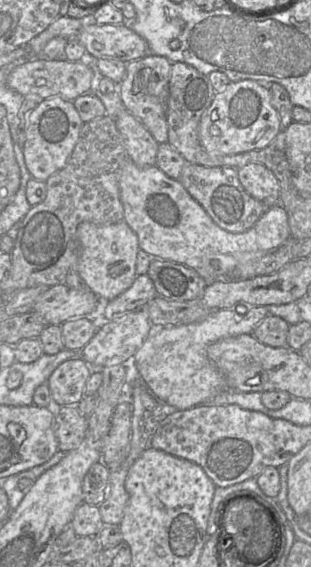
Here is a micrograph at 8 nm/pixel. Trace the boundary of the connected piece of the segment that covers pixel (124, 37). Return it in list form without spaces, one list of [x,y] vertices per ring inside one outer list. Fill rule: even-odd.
[[[89,21],[76,38],[96,59],[115,58],[128,63],[149,53],[146,41],[129,23],[97,24]]]

